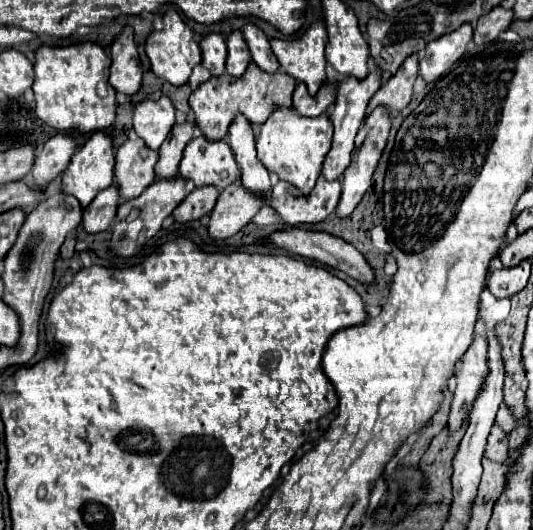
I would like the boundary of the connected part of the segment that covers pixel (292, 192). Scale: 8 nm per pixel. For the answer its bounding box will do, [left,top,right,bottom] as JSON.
[269,175,341,225]

